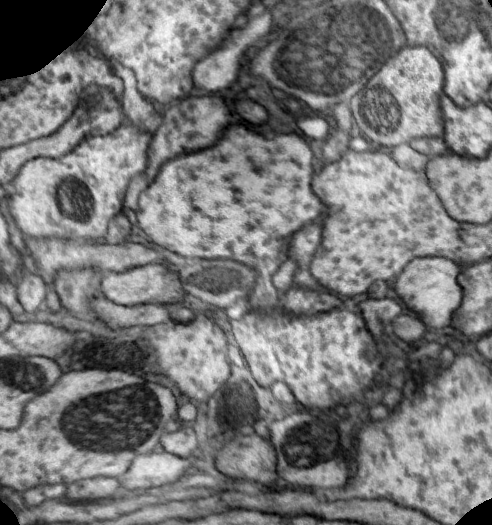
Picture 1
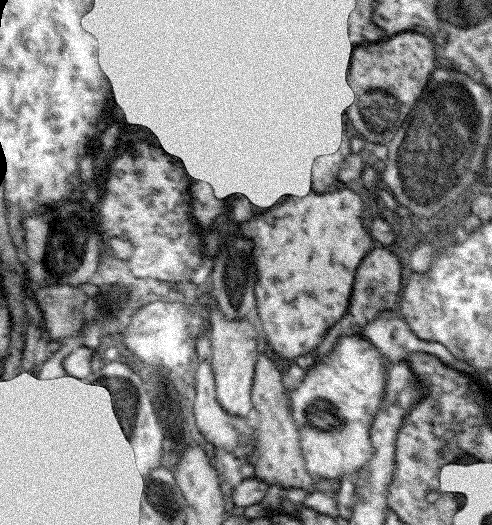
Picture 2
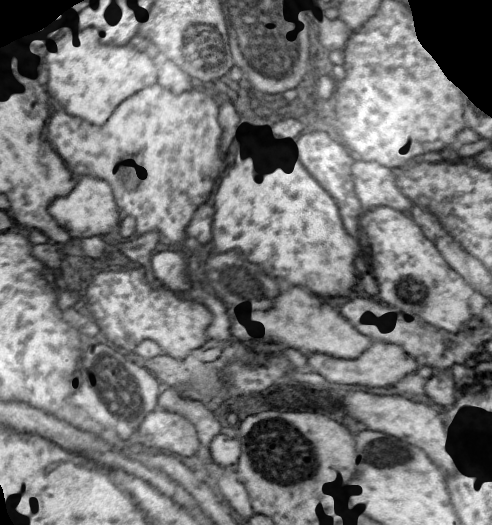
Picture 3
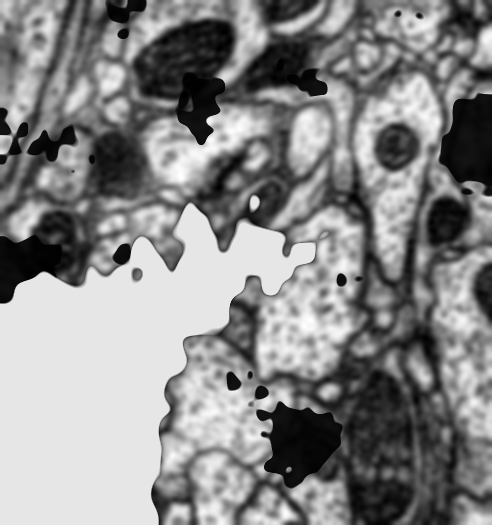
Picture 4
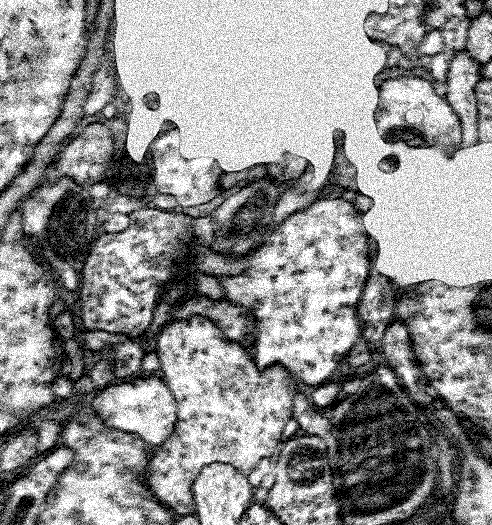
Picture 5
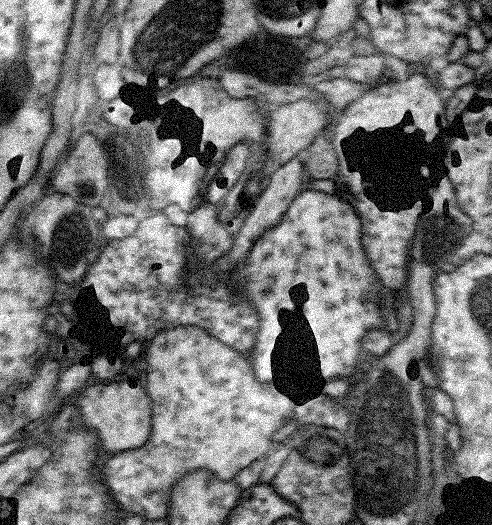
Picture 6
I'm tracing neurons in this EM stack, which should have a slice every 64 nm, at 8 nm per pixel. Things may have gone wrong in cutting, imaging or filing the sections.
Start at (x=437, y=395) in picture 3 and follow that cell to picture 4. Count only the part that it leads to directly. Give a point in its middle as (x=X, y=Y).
(x=366, y=55)

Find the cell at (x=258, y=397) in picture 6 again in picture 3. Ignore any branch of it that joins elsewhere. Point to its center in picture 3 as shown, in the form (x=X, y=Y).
(x=168, y=164)

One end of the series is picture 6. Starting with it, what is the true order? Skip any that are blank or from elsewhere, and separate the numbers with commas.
6, 4, 5, 1, 2, 3

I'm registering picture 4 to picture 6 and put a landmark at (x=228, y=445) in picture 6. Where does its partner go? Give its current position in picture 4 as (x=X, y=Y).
(x=241, y=438)

